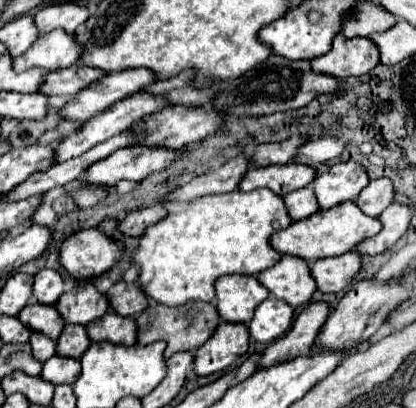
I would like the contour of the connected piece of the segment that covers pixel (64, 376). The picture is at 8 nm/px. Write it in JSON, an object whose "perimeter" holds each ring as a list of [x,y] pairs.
{"perimeter":[[[54,355],[52,359],[48,359],[42,369],[42,377],[54,385],[60,383],[72,385],[78,379],[78,373],[80,373],[80,361],[62,355]]]}

